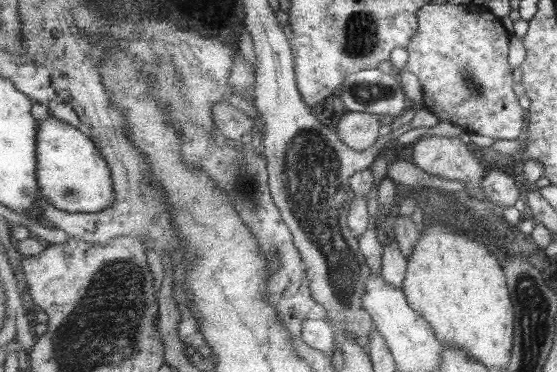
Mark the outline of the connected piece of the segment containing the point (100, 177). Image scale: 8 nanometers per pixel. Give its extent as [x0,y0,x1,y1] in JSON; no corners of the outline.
[37,116,116,214]

